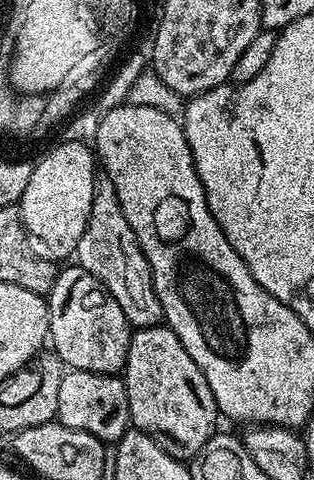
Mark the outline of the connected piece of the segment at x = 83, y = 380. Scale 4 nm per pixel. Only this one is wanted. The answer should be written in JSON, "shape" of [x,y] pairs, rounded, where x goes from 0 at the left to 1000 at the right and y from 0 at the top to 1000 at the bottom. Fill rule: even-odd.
{"shape":[[[248,767],[210,773],[188,796],[188,846],[178,881],[226,888],[226,896],[277,896],[328,921],[369,921],[411,898],[417,877],[404,846],[398,794],[382,781],[303,779]]]}

